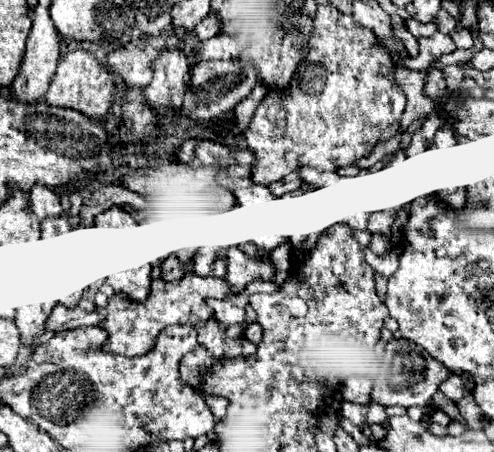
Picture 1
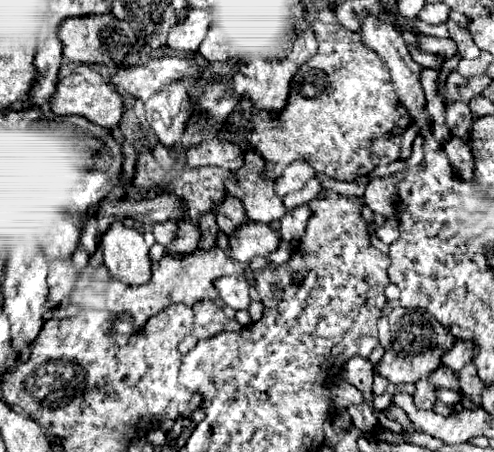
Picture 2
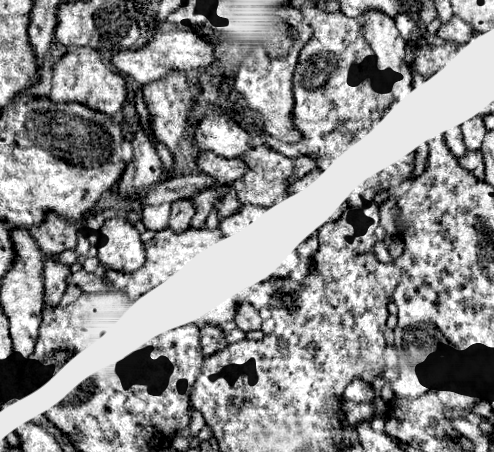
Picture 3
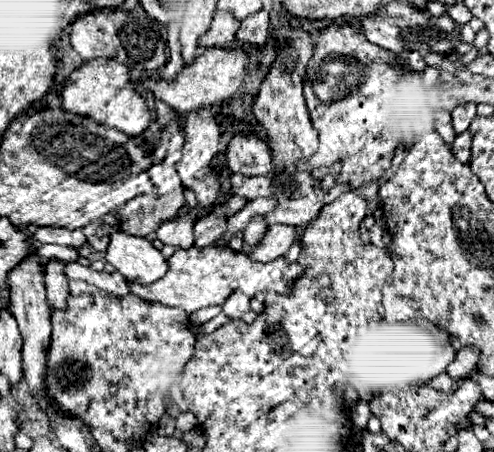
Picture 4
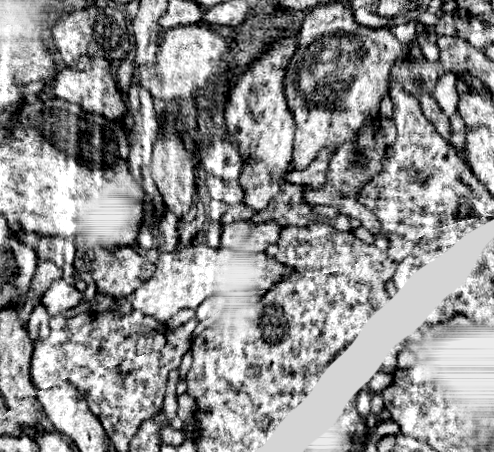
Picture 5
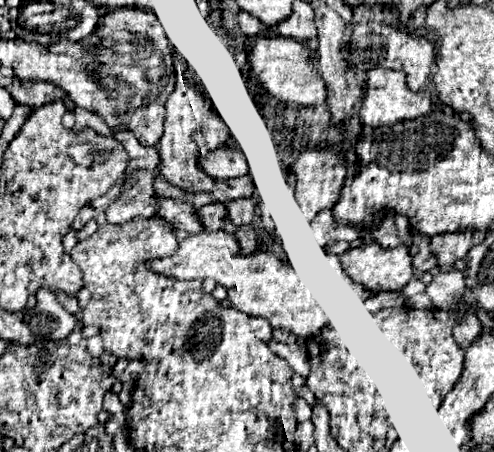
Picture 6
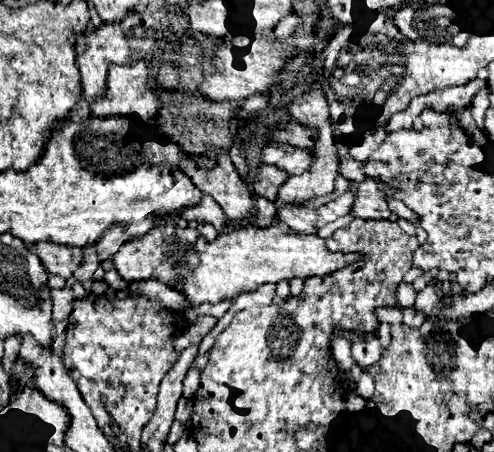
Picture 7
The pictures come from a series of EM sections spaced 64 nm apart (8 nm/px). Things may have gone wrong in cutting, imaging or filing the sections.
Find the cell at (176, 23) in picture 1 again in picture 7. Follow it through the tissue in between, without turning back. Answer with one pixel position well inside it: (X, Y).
(208, 19)

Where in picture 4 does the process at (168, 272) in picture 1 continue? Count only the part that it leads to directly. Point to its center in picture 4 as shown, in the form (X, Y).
(209, 230)

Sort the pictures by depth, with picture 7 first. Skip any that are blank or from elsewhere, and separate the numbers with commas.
7, 6, 5, 4, 3, 2, 1

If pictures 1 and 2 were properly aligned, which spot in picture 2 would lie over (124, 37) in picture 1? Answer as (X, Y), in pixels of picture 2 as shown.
(123, 59)

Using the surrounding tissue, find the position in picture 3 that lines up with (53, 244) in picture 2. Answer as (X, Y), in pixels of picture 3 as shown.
(50, 237)

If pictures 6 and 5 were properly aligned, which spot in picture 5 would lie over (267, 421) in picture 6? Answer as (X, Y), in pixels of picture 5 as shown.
(208, 416)

